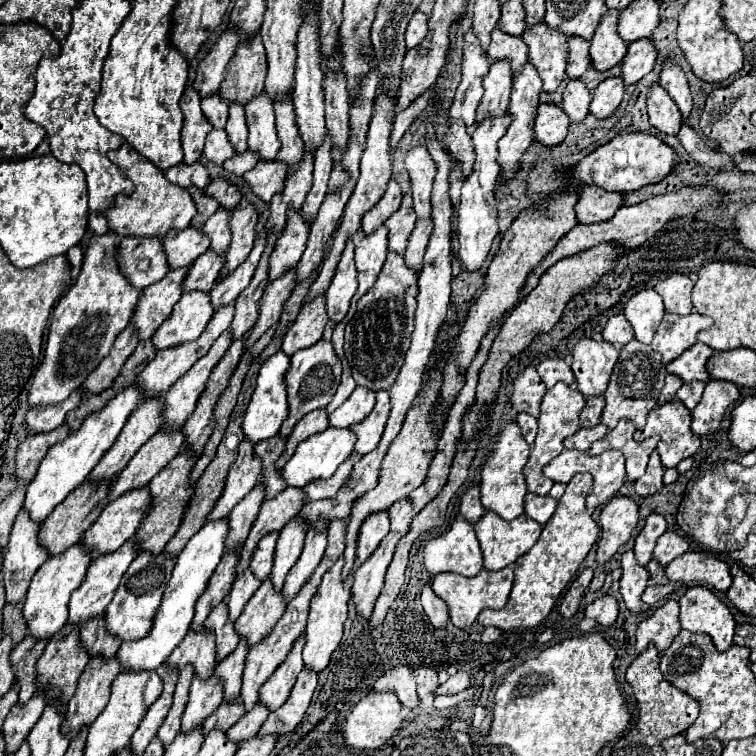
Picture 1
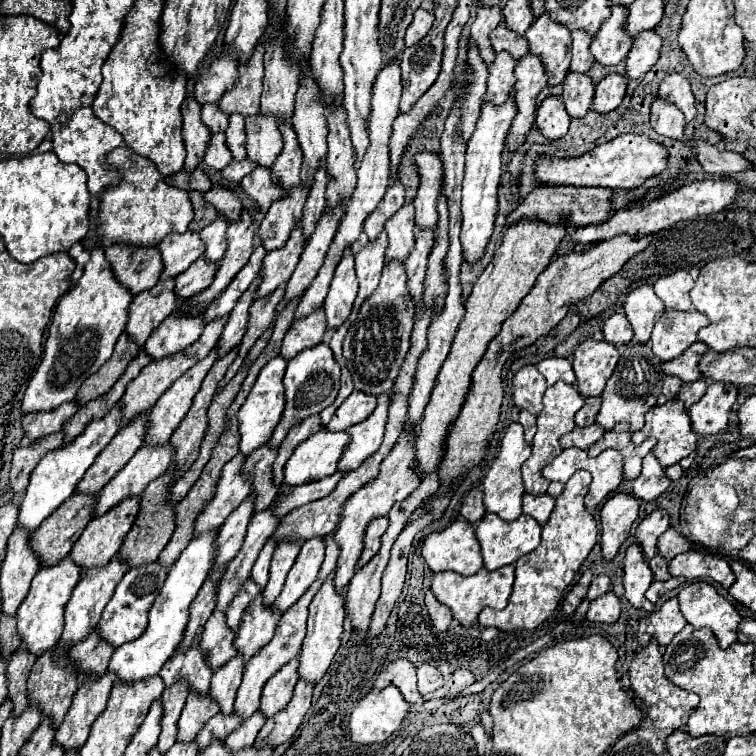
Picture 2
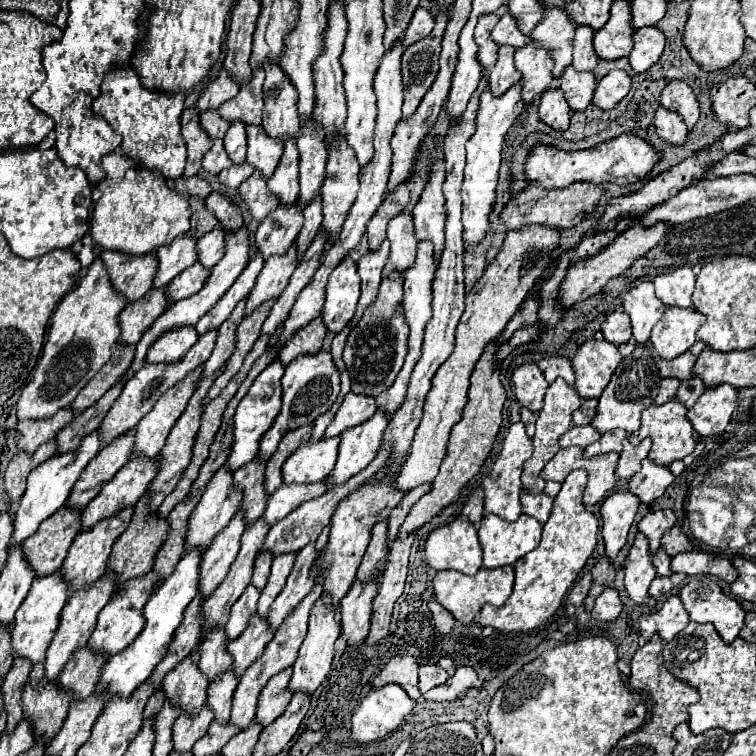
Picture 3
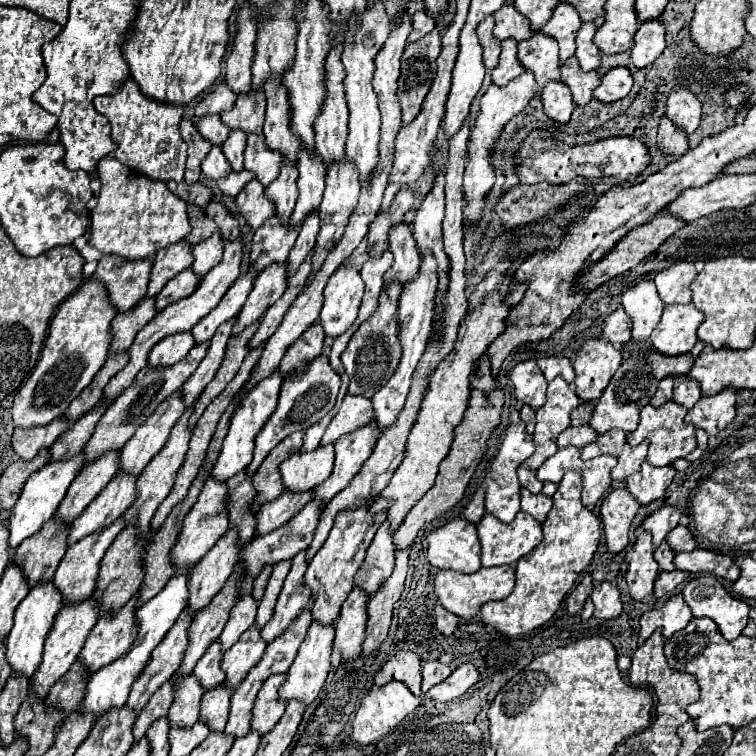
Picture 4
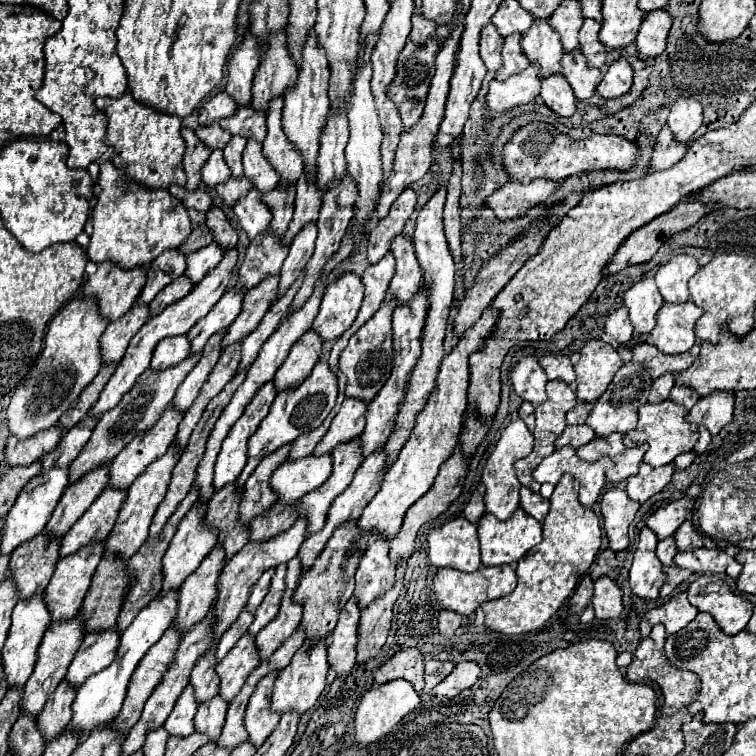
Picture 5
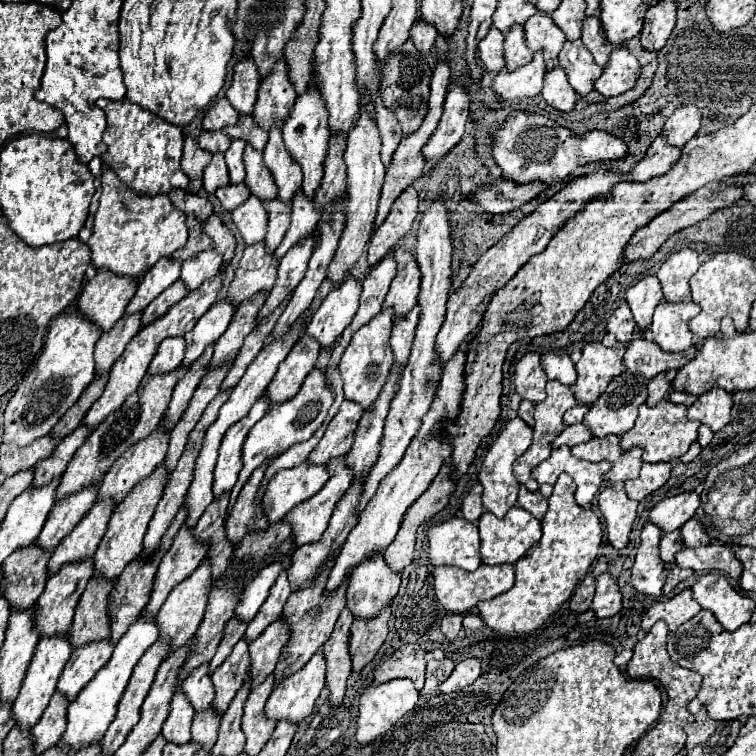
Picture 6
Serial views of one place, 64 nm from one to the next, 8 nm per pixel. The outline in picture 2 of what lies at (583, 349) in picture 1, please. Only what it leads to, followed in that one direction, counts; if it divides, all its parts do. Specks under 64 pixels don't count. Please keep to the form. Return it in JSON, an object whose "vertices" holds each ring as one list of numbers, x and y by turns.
{"vertices":[[584,340,576,352,574,352,574,372,578,382,578,392,588,396,600,396,608,378,614,372,614,366,618,364,618,350,610,342,596,342,596,340]]}

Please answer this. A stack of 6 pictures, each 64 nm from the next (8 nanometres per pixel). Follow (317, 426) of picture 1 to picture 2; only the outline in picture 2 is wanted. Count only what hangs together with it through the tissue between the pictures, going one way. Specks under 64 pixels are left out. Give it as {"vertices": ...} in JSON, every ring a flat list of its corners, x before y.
{"vertices":[[320,414,316,416,308,416,308,420,302,420,300,424,296,424,296,428,292,428,288,432,288,436,284,438,284,442,280,444,280,450,278,450,278,456,274,460,274,466,272,466,272,474,274,474,274,484,282,484,282,478,284,478,284,464,286,460,292,456,294,448,308,440,312,434,316,434,318,430,322,428,322,420,320,420]]}

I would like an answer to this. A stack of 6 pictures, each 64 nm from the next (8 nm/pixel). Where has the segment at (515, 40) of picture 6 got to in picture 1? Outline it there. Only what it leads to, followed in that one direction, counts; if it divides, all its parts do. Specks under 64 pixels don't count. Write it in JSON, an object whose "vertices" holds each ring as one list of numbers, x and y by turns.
{"vertices":[[498,60,490,66,490,72,482,80,484,96,478,104,476,124,484,122,492,116,506,116,508,112,508,96,512,88,512,74,508,60]]}

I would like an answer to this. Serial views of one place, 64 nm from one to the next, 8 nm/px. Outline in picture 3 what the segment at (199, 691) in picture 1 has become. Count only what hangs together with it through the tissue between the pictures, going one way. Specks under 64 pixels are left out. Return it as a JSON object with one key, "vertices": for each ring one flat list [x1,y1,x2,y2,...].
{"vertices":[[204,708,196,716,178,716,174,722,174,750,186,752,192,750,194,742,204,736,210,722,214,720,212,708]]}

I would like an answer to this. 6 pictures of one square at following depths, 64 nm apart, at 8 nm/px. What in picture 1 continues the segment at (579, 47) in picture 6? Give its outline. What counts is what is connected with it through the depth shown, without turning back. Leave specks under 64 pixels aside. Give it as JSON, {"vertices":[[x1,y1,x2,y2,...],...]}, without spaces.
{"vertices":[[568,80,566,90,564,90,564,102,562,110,570,118,570,122,580,122,584,116,588,116,590,108,590,92,580,80]]}

